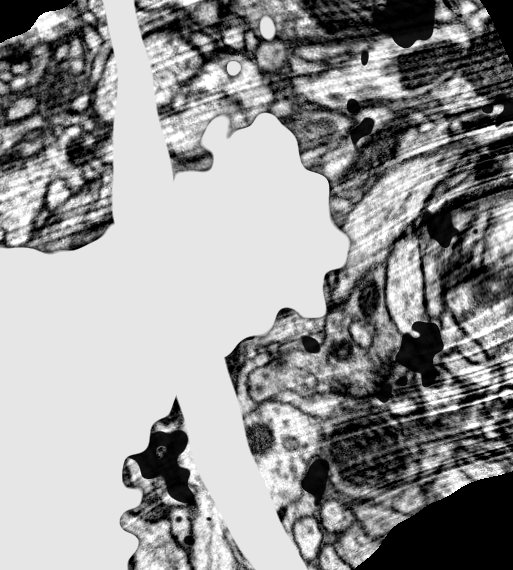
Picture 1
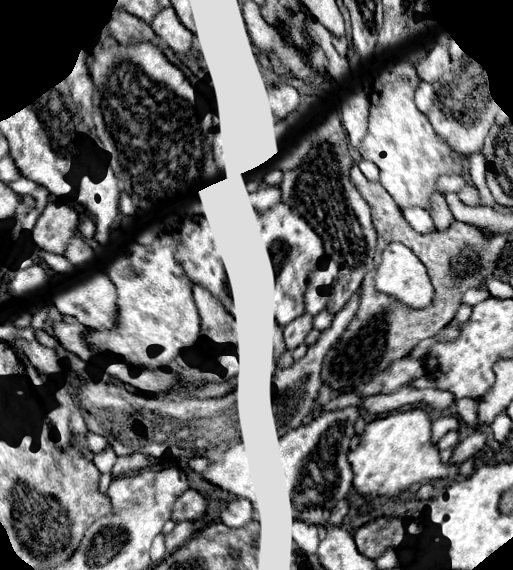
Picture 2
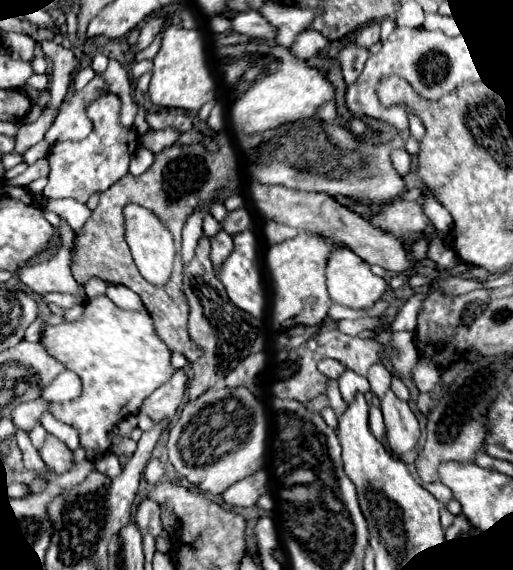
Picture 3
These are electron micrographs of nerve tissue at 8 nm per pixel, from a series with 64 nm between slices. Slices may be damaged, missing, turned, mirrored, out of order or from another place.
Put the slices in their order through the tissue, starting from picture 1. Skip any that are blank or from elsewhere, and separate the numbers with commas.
1, 2, 3

